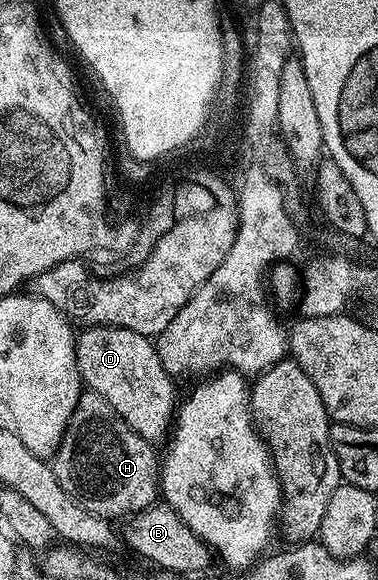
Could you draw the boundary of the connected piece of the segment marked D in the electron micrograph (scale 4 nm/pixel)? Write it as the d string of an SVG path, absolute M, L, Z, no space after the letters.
M106 324L82 327L75 339L75 358L82 385L87 386L88 391L103 394L115 414L122 416L135 434L150 442L164 441L171 431L179 402L173 390L174 377L160 361L156 343L135 330Z

